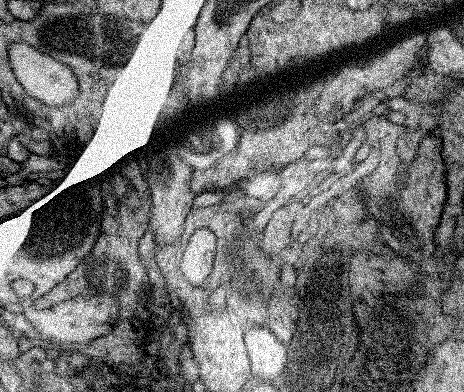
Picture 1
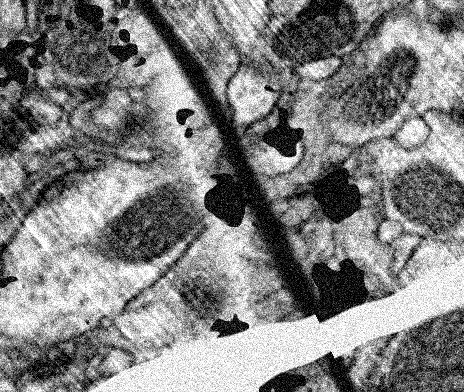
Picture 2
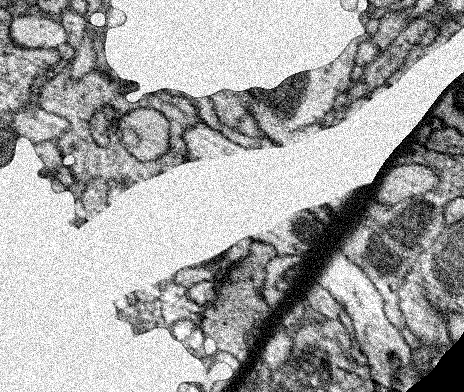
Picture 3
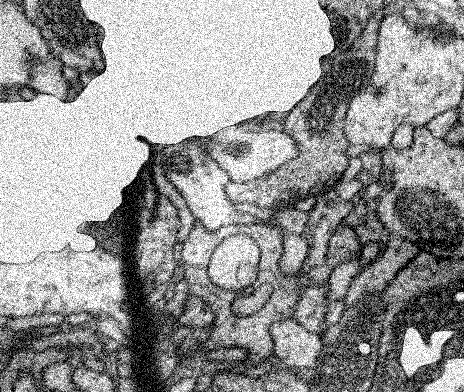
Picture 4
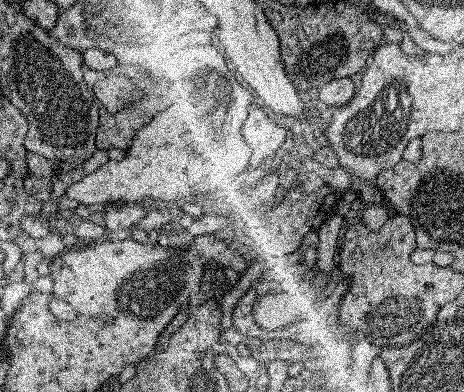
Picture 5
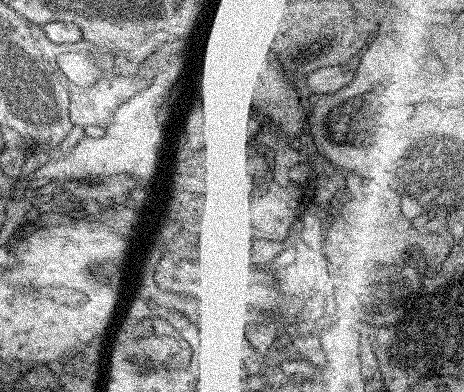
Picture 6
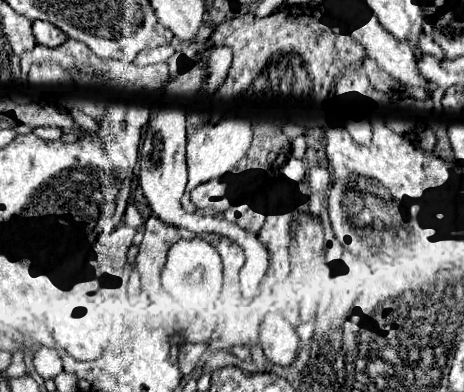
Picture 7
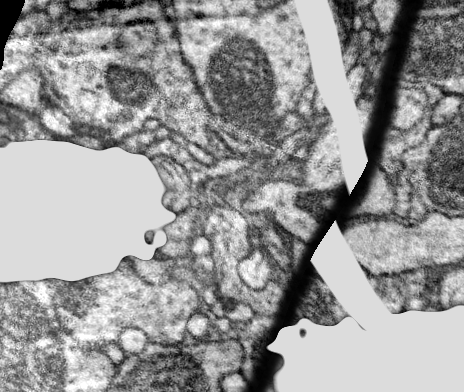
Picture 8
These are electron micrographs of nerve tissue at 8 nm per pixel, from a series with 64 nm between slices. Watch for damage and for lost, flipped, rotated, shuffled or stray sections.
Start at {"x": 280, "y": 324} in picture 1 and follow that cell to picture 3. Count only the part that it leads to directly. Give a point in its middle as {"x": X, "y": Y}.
{"x": 45, "y": 155}

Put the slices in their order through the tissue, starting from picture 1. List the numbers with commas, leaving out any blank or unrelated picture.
1, 3, 4, 7, 2, 8, 5, 6

